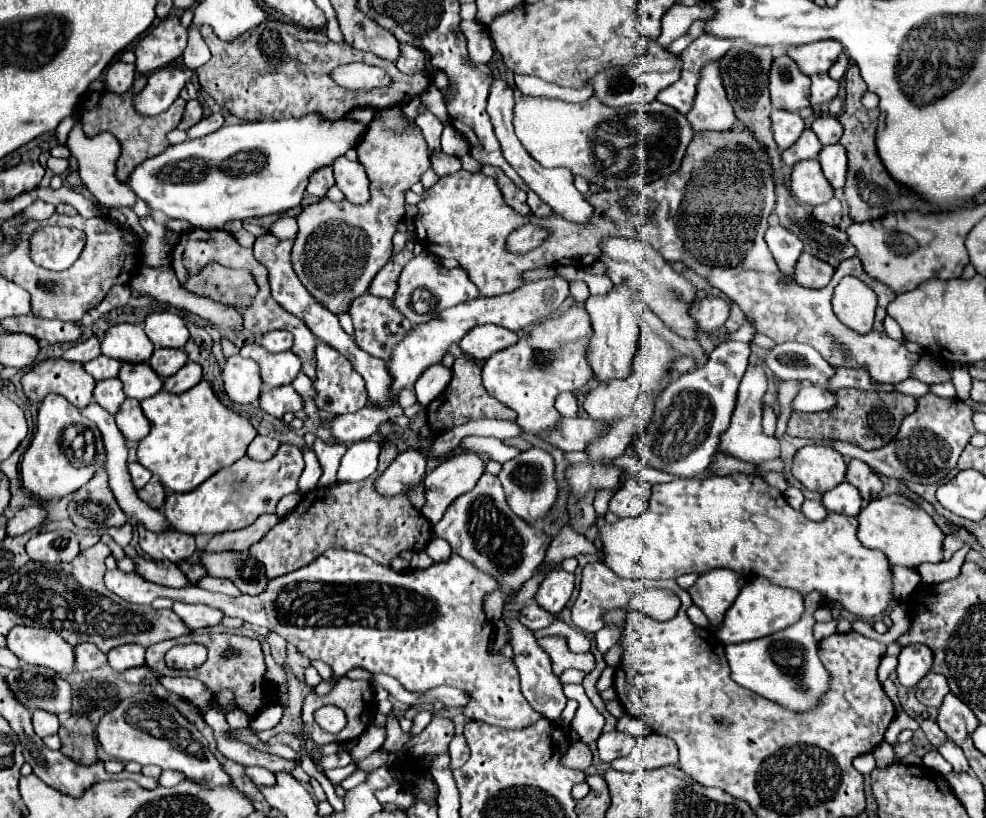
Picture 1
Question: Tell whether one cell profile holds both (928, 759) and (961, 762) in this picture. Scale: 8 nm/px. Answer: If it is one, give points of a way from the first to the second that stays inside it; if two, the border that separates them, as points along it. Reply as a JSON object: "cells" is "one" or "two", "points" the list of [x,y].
{"cells":"two","points":[[937,749],[941,753],[941,756],[944,756],[945,760],[949,762],[951,766],[953,766],[953,771]]}

